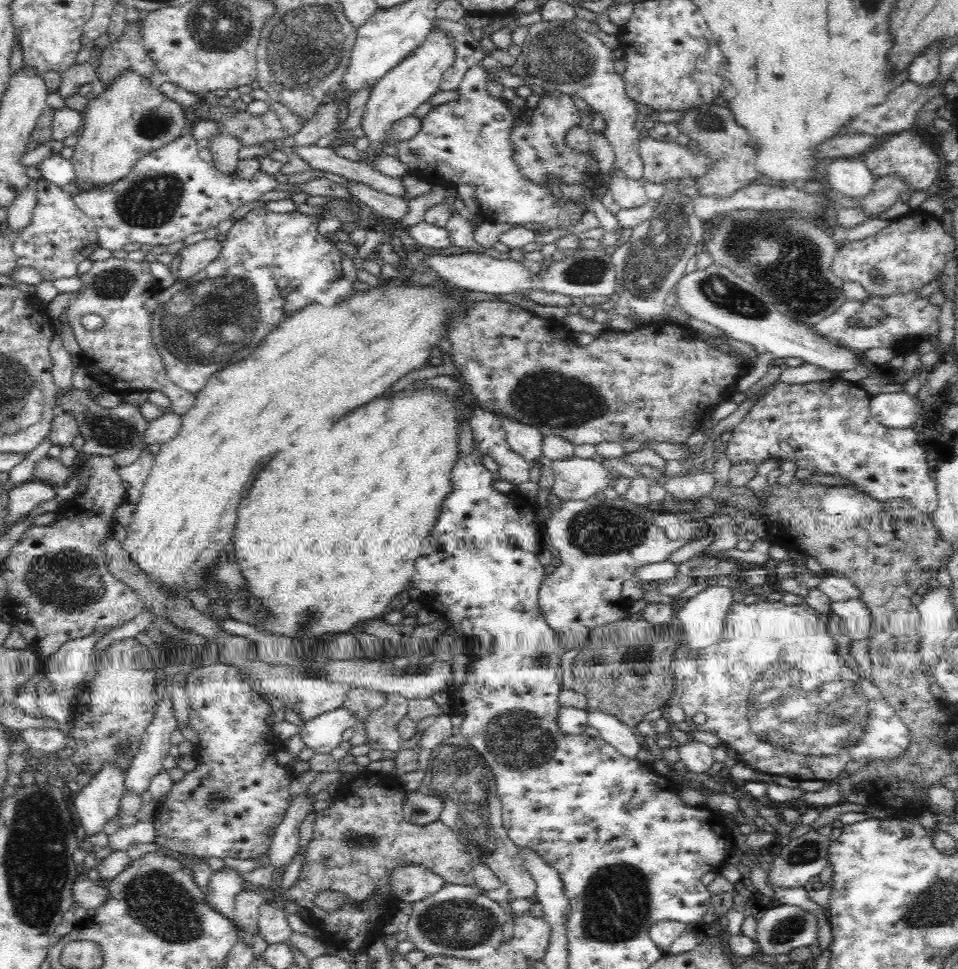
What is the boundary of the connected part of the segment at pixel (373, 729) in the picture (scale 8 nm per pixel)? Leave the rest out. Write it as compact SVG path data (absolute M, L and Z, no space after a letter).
M390 696L384 706L369 713L366 725L367 741L371 748L380 748L386 759L394 759L400 751L403 732L396 728L408 711L409 701L400 696Z

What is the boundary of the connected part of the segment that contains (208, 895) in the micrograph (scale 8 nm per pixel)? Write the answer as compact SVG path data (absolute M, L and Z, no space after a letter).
M224 866L210 874L209 885L204 893L206 904L231 919L234 914L235 897L244 888L246 884L242 873Z

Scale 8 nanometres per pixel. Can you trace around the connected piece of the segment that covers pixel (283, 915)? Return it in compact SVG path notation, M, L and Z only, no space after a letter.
M264 903L259 910L258 926L268 944L289 942L293 933L288 925L287 913L272 903Z

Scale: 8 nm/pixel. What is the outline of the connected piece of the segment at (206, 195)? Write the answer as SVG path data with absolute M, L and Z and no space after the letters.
M186 133L163 148L158 148L155 152L138 160L127 176L107 187L82 191L81 188L78 188L76 178L72 180L72 189L76 190L70 190L70 193L66 192L66 194L69 194L68 197L71 198L73 204L93 221L100 247L113 251L120 250L128 242L171 245L194 232L217 228L222 221L231 217L237 208L259 200L260 196L266 192L277 190L278 178L270 177L262 172L250 179L240 178L233 174L225 176L200 158L200 149L197 145L198 140Z

